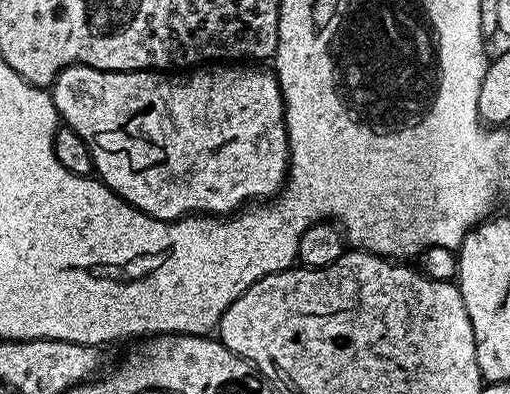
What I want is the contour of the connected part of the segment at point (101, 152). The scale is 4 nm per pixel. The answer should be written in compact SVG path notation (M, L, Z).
M209 64L204 68L194 69L186 78L168 78L168 73L154 72L152 70L96 70L90 66L68 66L66 70L61 70L57 74L57 79L53 82L51 93L53 95L53 103L57 109L58 119L64 125L70 126L75 133L83 140L83 144L87 144L87 148L91 152L91 160L93 161L93 169L96 177L104 182L106 186L112 188L124 202L129 202L136 210L141 210L147 216L158 218L164 222L176 222L178 218L187 218L190 216L229 216L234 212L240 211L246 204L252 203L254 200L269 200L280 191L285 184L285 179L289 172L289 137L287 136L287 128L285 127L285 101L281 95L281 89L277 83L276 73L265 70L240 70L237 64Z

